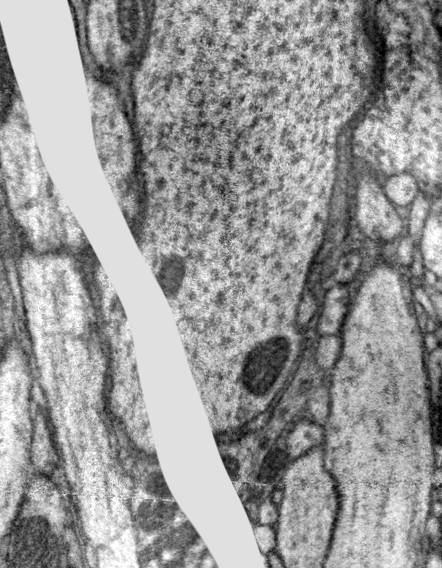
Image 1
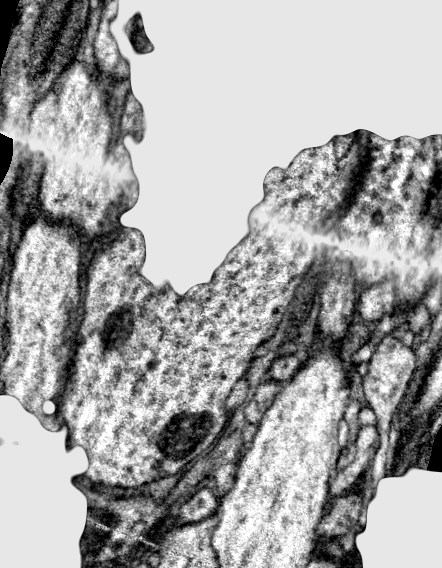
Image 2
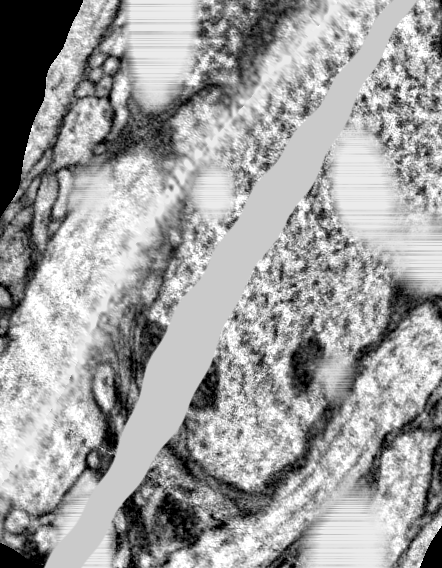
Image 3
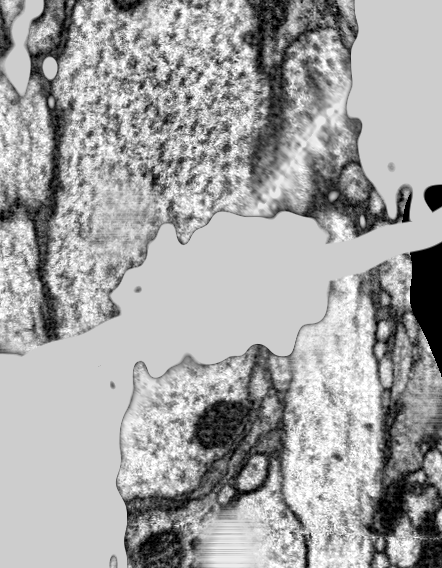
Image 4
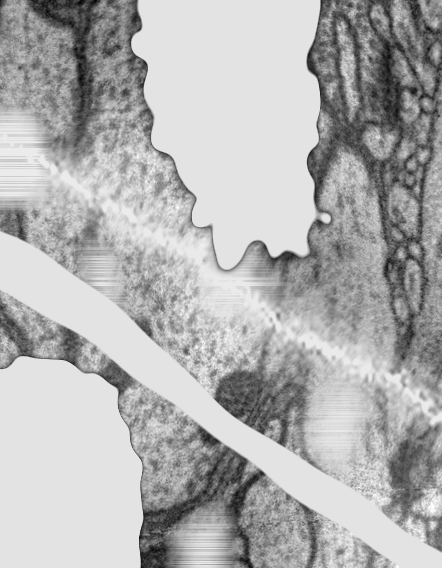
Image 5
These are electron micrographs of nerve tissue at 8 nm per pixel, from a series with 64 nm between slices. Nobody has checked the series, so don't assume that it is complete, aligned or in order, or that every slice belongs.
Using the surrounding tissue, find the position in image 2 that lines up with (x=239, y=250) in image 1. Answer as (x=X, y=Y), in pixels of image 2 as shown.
(x=196, y=313)

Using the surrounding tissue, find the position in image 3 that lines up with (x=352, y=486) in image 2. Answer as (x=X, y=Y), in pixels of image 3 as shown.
(x=29, y=238)

